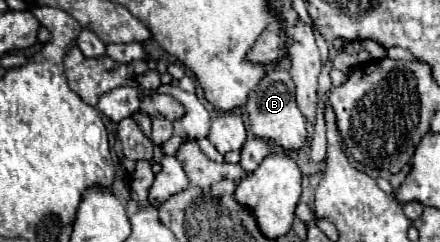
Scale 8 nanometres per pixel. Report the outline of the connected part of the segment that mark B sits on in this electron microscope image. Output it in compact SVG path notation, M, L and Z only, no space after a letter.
M270 69L264 79L250 91L246 101L246 111L250 117L250 129L256 137L274 141L284 149L300 149L308 141L306 119L296 105L296 85L286 69Z

